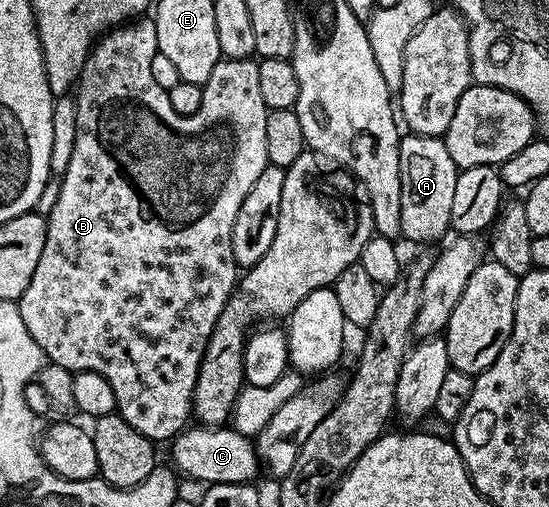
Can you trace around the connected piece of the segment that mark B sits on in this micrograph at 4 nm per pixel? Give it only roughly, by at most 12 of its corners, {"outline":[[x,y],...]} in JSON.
{"outline":[[154,22],[76,82],[16,304],[161,443],[191,420],[268,164],[258,61],[200,111]]}

